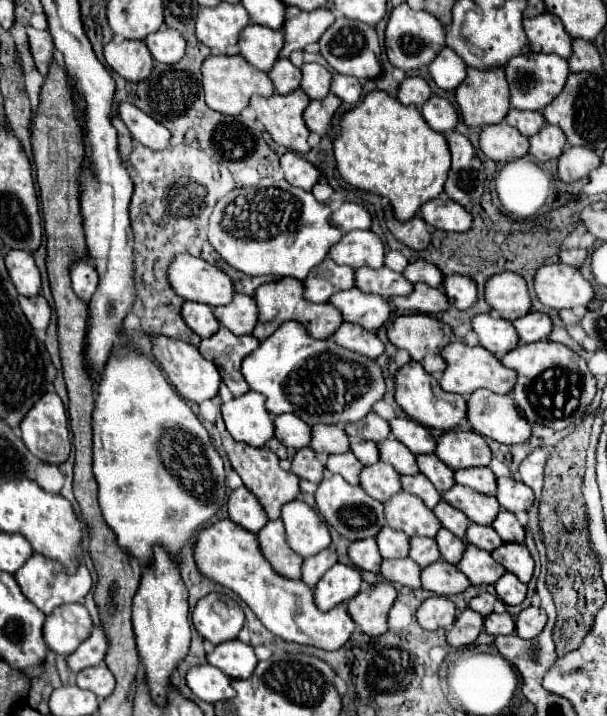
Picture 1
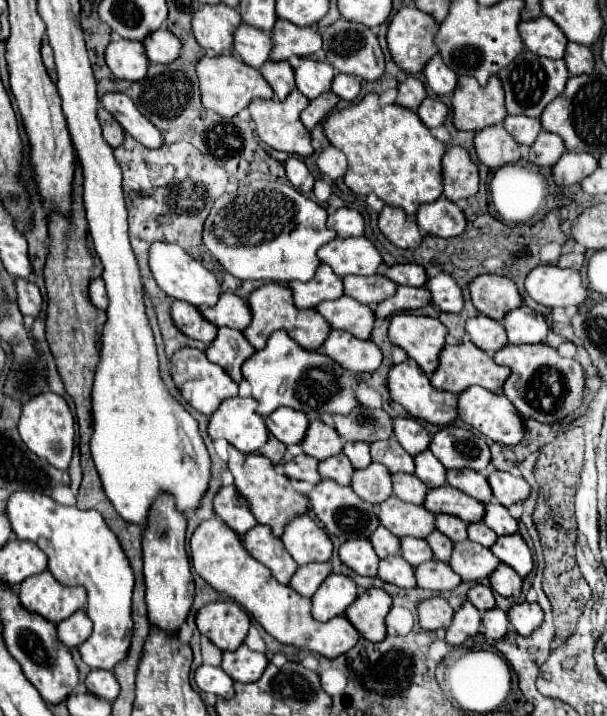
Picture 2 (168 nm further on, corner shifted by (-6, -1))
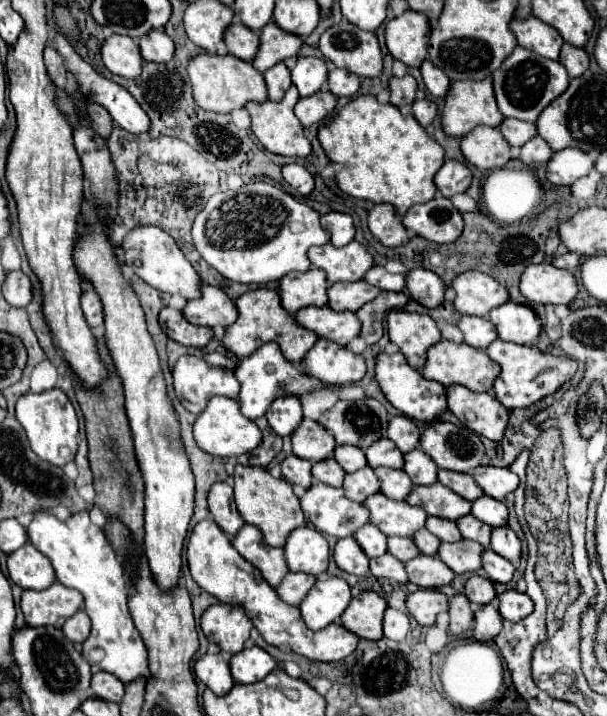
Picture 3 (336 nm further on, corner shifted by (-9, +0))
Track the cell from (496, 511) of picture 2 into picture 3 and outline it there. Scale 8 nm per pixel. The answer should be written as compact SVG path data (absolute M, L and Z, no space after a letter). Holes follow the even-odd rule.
M479 497L473 501L471 505L471 513L473 517L477 517L479 521L491 525L491 527L501 527L507 525L507 507L503 501L495 501L493 497Z

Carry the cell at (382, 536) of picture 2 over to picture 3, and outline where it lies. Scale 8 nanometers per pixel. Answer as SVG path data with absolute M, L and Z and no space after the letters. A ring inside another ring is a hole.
M371 523L363 525L363 529L359 529L359 533L355 533L353 539L359 543L359 547L363 549L363 553L369 559L387 553L387 537L377 527L373 527Z

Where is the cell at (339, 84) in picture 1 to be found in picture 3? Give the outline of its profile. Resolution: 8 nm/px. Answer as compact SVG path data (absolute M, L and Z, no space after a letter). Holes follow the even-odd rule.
M333 69L327 77L329 91L335 93L335 97L353 97L359 91L359 77L353 73L347 73L345 69Z

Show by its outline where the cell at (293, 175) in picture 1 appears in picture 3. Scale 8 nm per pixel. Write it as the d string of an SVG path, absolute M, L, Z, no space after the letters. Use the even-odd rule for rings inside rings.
M293 163L291 165L283 165L281 173L283 173L283 179L293 189L297 189L301 195L309 195L313 191L313 187L315 187L313 175L305 167L301 167L301 165L293 165Z

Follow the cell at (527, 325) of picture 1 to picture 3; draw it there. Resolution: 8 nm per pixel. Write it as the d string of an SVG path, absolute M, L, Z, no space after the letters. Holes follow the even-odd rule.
M505 301L491 309L489 321L495 325L497 339L517 345L533 345L541 333L541 319L537 313L531 307L517 305L513 301Z

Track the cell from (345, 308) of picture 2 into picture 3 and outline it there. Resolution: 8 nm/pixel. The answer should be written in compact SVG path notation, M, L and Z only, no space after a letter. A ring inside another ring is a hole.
M305 307L293 313L293 319L299 327L307 327L321 339L335 341L337 345L347 345L353 337L359 335L361 323L351 311L333 311L329 307Z

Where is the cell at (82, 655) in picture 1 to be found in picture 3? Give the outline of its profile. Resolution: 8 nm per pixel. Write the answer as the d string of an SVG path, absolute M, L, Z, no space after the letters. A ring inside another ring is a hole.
M39 511L27 527L27 535L31 543L49 557L57 573L57 581L71 589L77 589L85 599L85 611L91 617L93 625L91 635L83 643L83 655L87 657L89 651L99 647L105 651L105 657L97 663L101 671L117 675L125 685L139 677L149 681L151 673L147 667L147 651L127 609L125 569L107 543L103 529L91 523L89 513L75 513L63 523L55 515Z

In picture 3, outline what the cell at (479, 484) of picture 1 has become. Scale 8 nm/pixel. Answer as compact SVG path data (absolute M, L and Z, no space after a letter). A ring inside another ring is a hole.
M439 469L439 483L443 483L445 487L449 487L451 491L455 491L457 495L461 495L467 501L475 501L483 495L483 491L475 483L475 479L467 473L455 473L455 471Z

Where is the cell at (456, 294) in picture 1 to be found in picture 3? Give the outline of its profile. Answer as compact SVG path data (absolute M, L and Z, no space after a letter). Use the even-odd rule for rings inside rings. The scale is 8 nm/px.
M411 269L407 275L407 293L423 307L437 307L445 295L445 283L427 269Z

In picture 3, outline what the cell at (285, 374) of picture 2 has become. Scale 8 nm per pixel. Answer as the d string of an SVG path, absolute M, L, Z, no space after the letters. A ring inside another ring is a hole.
M265 343L261 345L261 349L257 349L253 355L249 355L247 359L237 363L235 369L235 377L241 383L237 401L241 407L241 413L247 419L257 419L261 415L265 415L265 411L269 409L271 401L279 395L301 395L301 391L313 391L313 389L323 389L325 385L313 377L307 377L303 373L303 369L295 363L289 363L281 351L277 343Z

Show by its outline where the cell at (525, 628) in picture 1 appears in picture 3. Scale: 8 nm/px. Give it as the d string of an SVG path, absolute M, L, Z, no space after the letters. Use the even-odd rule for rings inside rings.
M515 589L503 591L501 595L497 595L499 599L499 613L503 619L509 621L521 621L523 617L527 617L533 611L533 603L525 593L519 593Z

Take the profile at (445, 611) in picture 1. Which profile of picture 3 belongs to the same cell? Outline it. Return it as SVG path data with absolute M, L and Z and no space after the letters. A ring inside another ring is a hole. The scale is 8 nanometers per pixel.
M417 589L417 591L409 593L405 599L409 613L423 627L435 625L435 617L441 611L447 611L447 603L449 603L449 599L437 589Z

